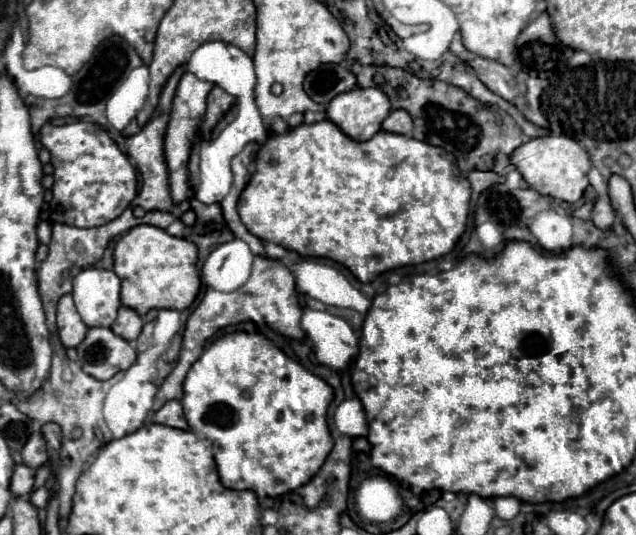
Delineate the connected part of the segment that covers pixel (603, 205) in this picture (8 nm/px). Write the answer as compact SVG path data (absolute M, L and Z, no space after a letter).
M598 197L596 205L592 209L592 221L602 231L612 229L612 225L614 225L614 211L612 211L612 205L610 205L608 197Z

